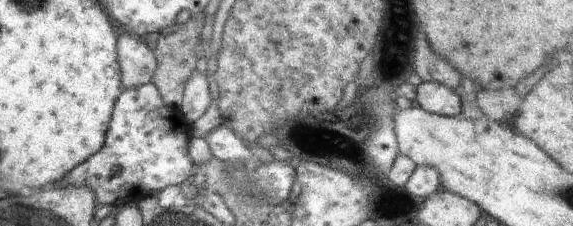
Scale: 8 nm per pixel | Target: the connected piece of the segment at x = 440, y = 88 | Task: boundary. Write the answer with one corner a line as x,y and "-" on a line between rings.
422,82
416,87
415,99
425,111
440,116
460,117
462,103
451,88
437,82

